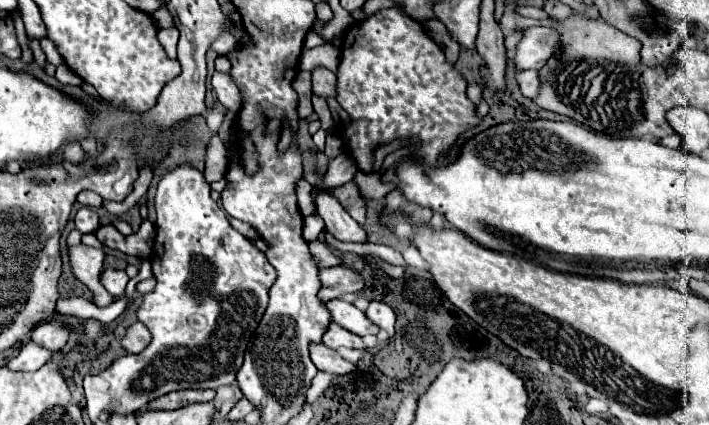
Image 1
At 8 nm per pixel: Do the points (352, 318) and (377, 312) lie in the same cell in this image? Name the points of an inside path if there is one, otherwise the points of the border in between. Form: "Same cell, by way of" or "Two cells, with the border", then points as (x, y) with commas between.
Two cells, with the border (364, 310), (365, 314), (368, 316), (368, 319), (372, 321), (373, 324), (376, 324), (377, 328), (381, 329), (381, 333)

